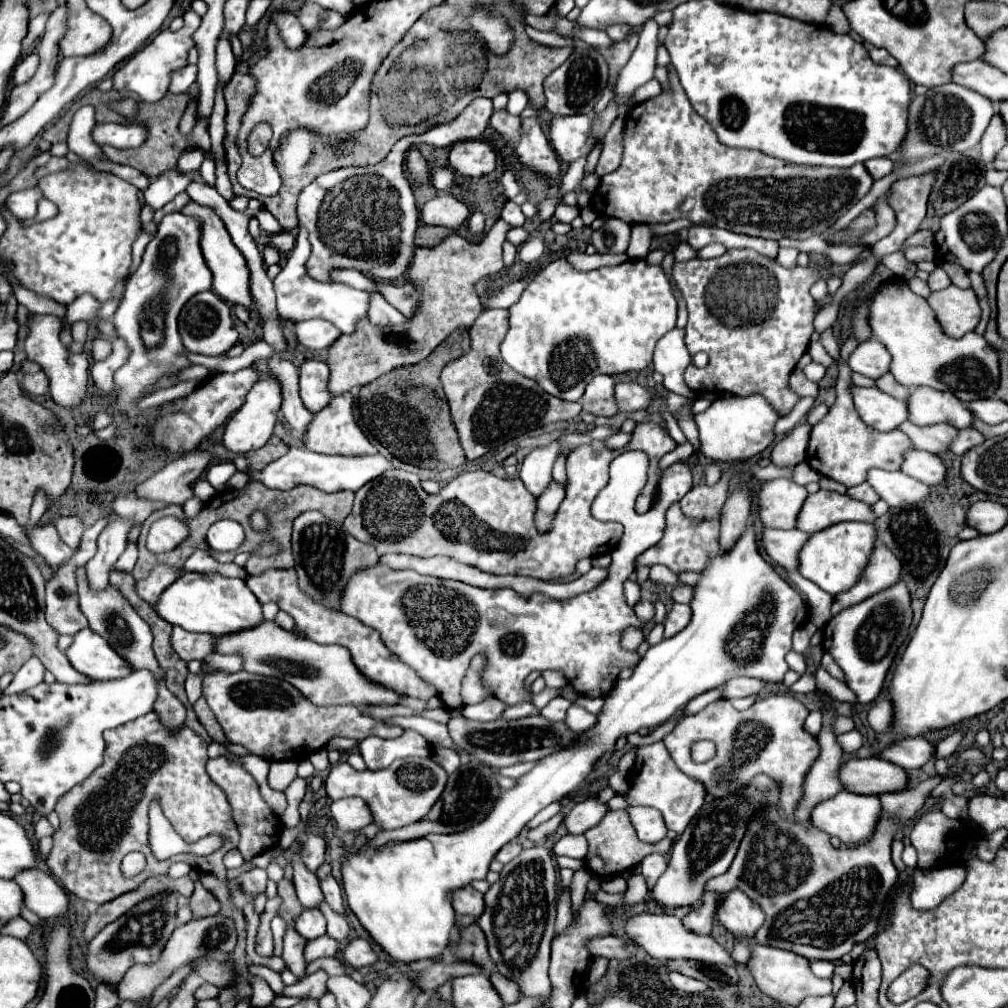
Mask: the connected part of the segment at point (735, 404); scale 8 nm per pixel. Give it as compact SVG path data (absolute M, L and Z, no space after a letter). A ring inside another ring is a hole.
M759 394L751 396L723 396L717 398L705 412L695 416L699 428L701 454L713 462L745 462L761 454L775 440L775 424L781 416Z

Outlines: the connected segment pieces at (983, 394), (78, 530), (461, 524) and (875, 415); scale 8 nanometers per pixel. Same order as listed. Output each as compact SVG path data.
M885 282L869 300L869 326L873 338L877 338L891 354L889 372L899 384L907 388L931 386L935 390L947 390L963 402L993 398L999 384L997 354L983 336L969 332L955 340L943 334L935 320L935 314L925 298L913 293L907 282Z
M59 518L57 520L57 532L61 536L61 540L71 546L73 550L79 548L81 544L81 534L83 534L83 524L79 518Z
M591 442L589 446L575 448L566 460L567 486L573 486L573 494L565 490L565 498L559 504L559 512L553 516L553 526L549 532L541 534L535 526L537 498L529 494L519 478L497 478L485 470L461 472L453 482L441 488L439 494L427 494L421 488L421 480L417 474L405 470L387 470L381 478L367 482L361 490L355 492L355 504L351 514L345 518L345 530L361 542L373 544L377 554L411 554L419 558L429 556L451 556L459 562L477 566L489 574L521 574L539 580L563 580L575 574L575 564L587 556L609 554L615 550L621 540L623 526L619 522L599 522L591 516L591 502L595 494L609 480L609 462L619 456L623 450L607 450L603 442Z
M851 386L855 410L867 426L873 426L879 432L895 430L901 422L907 420L907 406L903 400L897 400L875 386L859 388Z

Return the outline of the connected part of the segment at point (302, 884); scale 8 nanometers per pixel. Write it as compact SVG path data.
M299 850L293 856L293 884L303 908L319 908L319 904L323 902L319 878L313 872L309 872L305 864L299 860Z

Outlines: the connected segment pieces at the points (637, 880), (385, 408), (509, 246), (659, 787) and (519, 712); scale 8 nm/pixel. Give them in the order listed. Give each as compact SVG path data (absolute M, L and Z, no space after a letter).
M623 871L621 876L627 880L628 888L623 898L624 906L632 906L643 903L647 892L645 878L641 874L632 874L630 871Z
M457 330L447 340L443 340L423 362L413 366L401 366L391 370L389 374L383 374L381 378L373 380L371 384L365 384L359 390L359 422L363 430L373 436L381 446L385 446L395 458L401 462L419 466L419 468L431 468L431 470L445 470L445 468L457 468L467 462L463 448L457 438L457 430L451 422L451 414L447 408L443 408L443 414L437 422L429 422L427 426L421 422L415 410L411 410L403 400L403 388L407 386L431 386L439 398L443 398L443 388L439 382L439 374L443 366L461 354L469 350L469 332Z
M505 241L502 246L503 249L503 262L506 268L509 268L513 265L518 249L512 243Z
M655 742L651 746L639 748L635 764L633 764L633 776L629 782L629 790L623 794L623 798L631 806L649 806L649 808L659 810L665 818L665 826L669 830L675 830L677 834L681 834L685 830L685 826L689 824L689 820L703 806L705 794L707 794L707 790L705 790L705 786L701 786L701 782L697 782L695 778L689 778L675 766L665 744Z
M519 702L519 704L513 704L513 706L507 706L503 716L505 720L517 720L517 718L523 718L523 716L531 716L531 714L537 714L539 710L531 704L531 702Z

